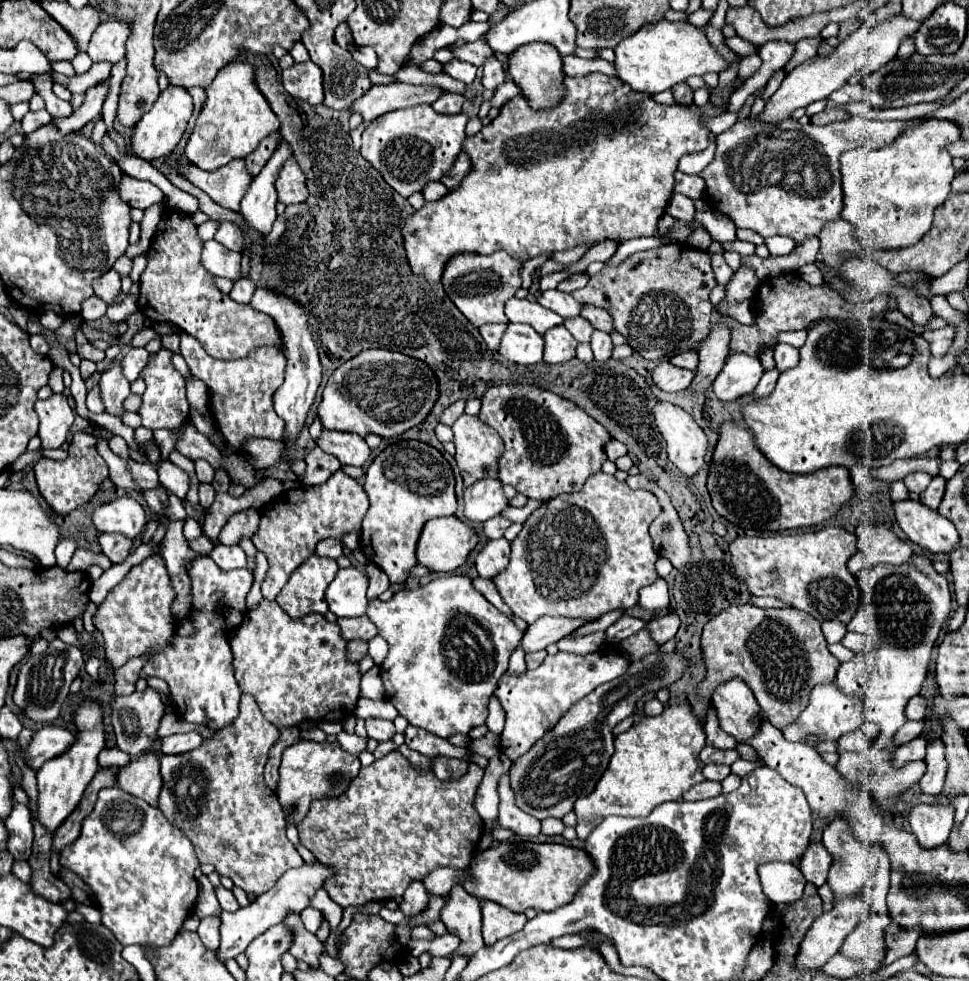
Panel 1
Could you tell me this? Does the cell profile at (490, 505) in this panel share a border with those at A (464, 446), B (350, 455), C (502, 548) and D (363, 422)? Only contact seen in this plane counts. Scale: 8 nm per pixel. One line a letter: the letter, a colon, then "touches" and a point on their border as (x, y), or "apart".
A: touches (480, 480)
B: apart
C: apart
D: apart

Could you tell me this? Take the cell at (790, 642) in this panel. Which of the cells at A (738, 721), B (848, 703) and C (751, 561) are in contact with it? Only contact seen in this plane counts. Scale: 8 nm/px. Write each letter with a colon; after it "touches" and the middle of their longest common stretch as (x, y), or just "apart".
A: touches (748, 688)
B: touches (807, 702)
C: touches (806, 612)

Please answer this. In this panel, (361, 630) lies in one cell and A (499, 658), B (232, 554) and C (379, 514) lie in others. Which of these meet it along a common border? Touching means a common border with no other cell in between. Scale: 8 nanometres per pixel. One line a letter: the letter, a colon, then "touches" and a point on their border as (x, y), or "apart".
A: touches (372, 622)
B: apart
C: apart

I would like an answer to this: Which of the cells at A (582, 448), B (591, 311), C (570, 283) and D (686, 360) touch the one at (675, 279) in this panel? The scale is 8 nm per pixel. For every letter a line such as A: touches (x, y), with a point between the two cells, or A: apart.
A: apart
B: touches (604, 310)
C: touches (582, 287)
D: touches (681, 352)

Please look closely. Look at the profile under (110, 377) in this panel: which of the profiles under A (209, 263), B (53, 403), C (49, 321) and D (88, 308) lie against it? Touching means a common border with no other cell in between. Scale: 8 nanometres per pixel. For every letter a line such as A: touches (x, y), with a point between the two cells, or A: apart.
A: apart
B: apart
C: apart
D: apart

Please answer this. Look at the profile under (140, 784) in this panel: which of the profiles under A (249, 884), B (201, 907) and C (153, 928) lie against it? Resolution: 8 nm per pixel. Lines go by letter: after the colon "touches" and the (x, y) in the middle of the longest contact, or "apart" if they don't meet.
A: touches (161, 780)
B: apart
C: touches (135, 796)

